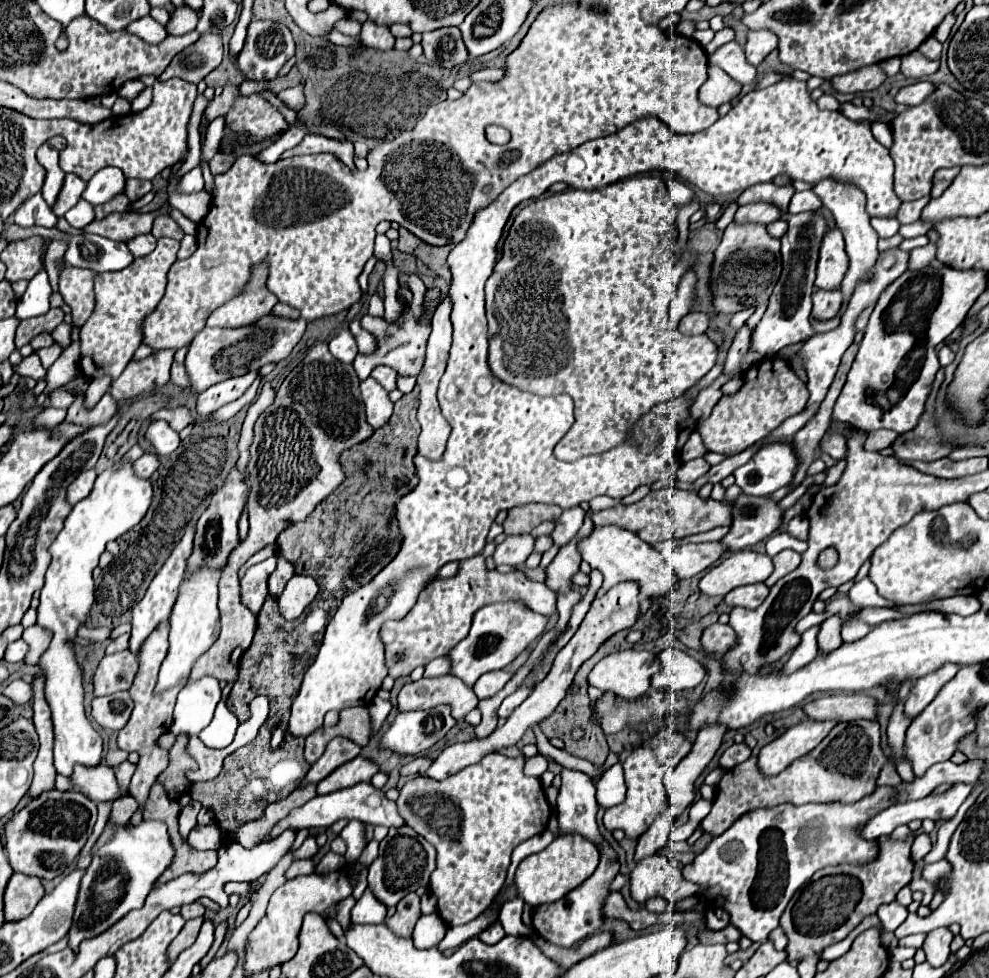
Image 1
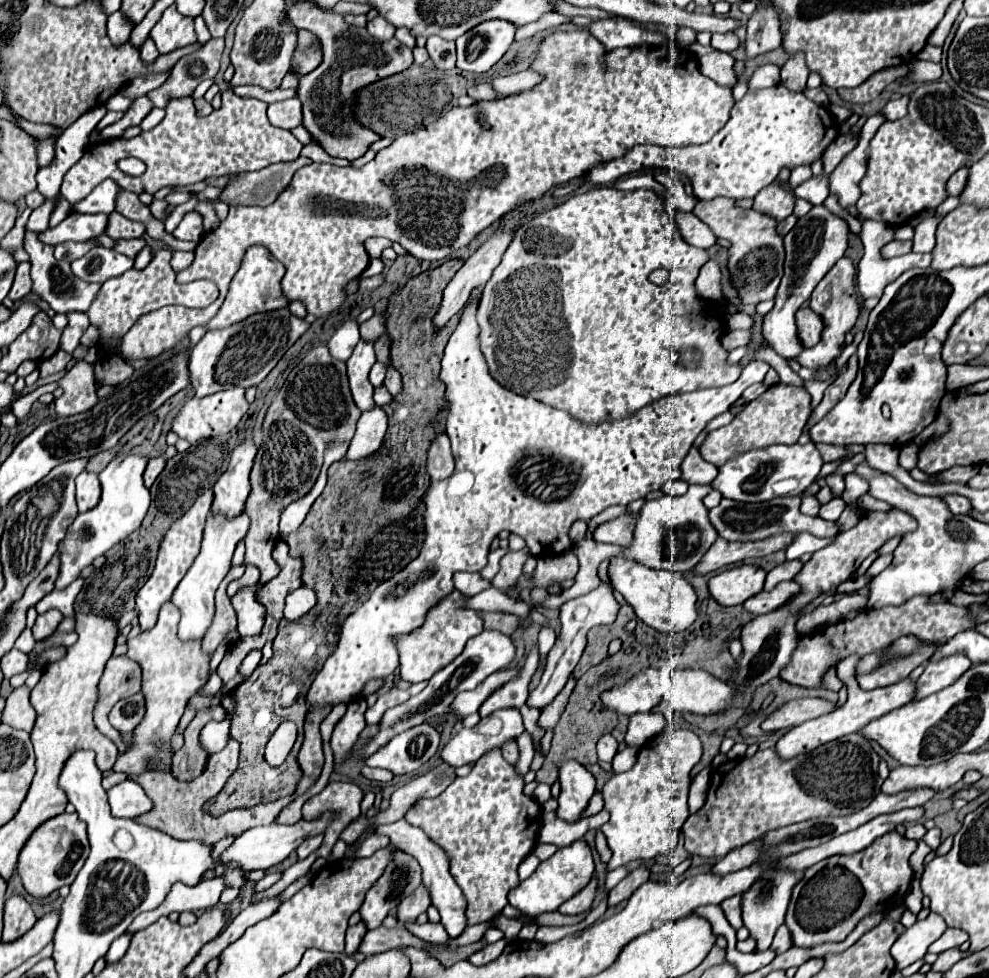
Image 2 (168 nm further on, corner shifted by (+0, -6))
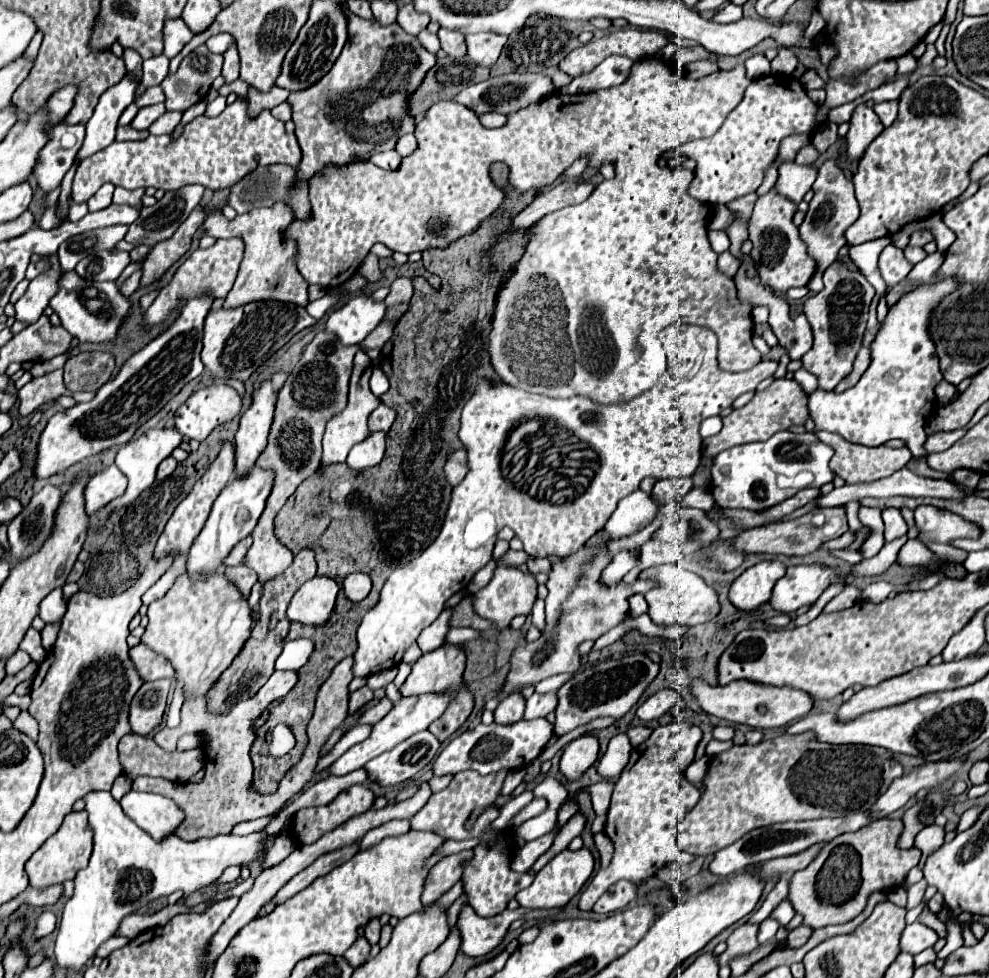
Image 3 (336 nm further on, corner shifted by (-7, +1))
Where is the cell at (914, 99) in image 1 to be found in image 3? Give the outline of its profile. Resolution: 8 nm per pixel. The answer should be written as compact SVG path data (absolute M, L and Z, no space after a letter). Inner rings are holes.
M898 100L874 104L874 112L878 114L878 118L880 118L880 122L884 126L890 126L896 120L896 116L898 116Z

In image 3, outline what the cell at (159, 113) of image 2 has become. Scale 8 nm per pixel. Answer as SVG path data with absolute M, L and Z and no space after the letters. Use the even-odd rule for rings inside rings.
M166 112L148 130L150 134L170 134L180 124L180 120L182 120L180 112Z

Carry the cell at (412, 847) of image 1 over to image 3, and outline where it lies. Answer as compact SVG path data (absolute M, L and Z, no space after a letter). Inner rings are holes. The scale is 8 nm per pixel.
M374 918L374 920L368 920L368 924L364 926L364 936L368 938L368 942L370 944L376 944L378 942L378 938L380 938L380 920L378 918Z

